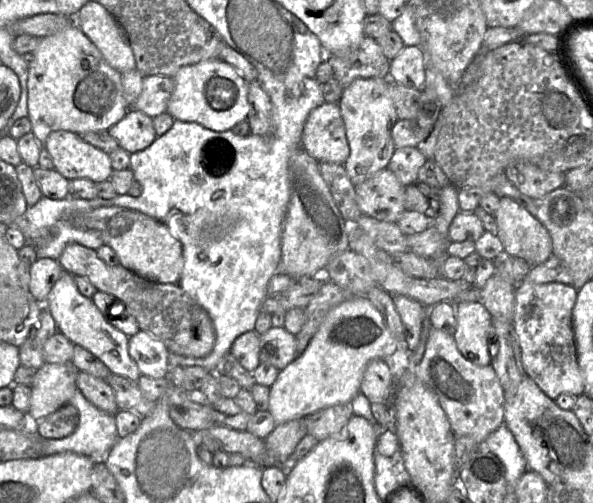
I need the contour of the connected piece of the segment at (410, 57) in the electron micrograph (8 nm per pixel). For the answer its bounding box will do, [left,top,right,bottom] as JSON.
[389,46,426,89]

